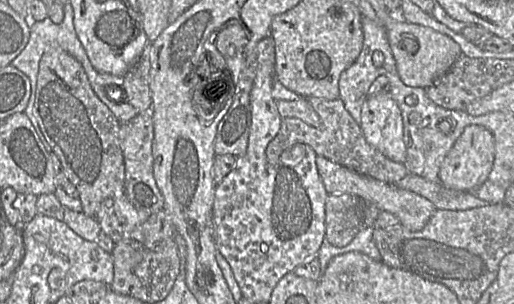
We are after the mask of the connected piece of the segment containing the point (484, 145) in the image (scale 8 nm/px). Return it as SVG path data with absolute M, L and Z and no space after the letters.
M480 125L466 126L444 157L439 171L439 183L447 189L472 192L489 177L494 164L494 139L492 133Z

